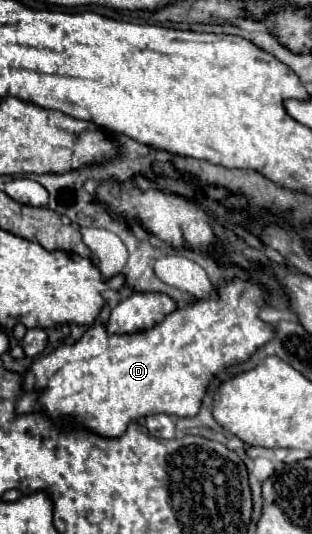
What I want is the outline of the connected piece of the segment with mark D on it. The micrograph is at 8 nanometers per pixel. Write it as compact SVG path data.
M233 278L219 284L215 298L195 300L185 308L177 308L151 330L109 336L103 326L93 326L75 344L59 346L45 358L35 360L29 372L35 376L37 390L41 390L43 408L55 422L73 420L95 434L117 438L127 430L129 422L141 416L159 412L197 416L211 380L225 368L247 362L257 348L275 338L275 328L259 318L263 308L267 308L267 290L257 280Z

